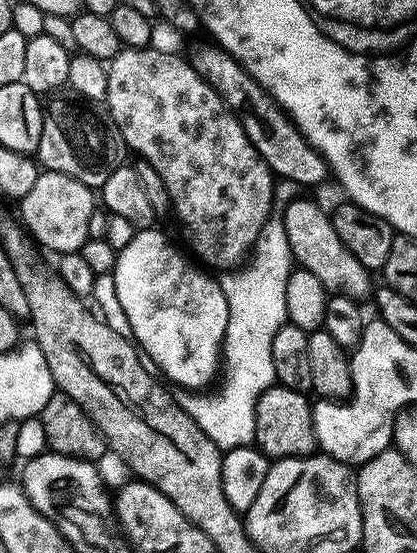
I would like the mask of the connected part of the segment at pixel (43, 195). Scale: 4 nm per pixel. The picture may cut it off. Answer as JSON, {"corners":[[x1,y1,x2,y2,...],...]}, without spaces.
{"corners":[[43,170,36,177,36,185,32,185,32,190,24,193,20,207,21,222,29,238,39,248,47,247,58,255,73,255,81,252,82,246,90,238,88,223,92,221,92,213,96,209,96,195,88,185,76,181,76,177]]}

